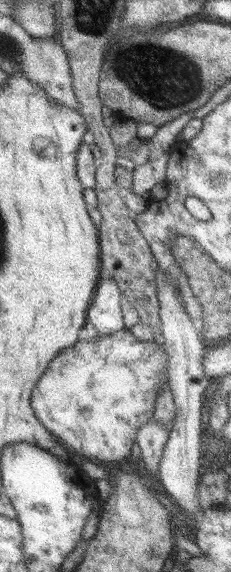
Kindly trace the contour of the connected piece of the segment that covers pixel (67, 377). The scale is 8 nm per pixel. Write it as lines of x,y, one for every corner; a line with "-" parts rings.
129,329
100,335
93,341
73,344
60,351
58,356
48,363
42,378
36,383
31,394
31,407
35,415
51,433
55,433
76,452
81,460
103,460
107,463
130,461
136,432
151,422
155,411
156,397
163,382
168,383
169,358
164,344
154,341
141,341

